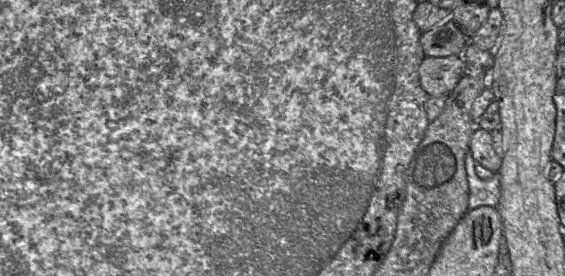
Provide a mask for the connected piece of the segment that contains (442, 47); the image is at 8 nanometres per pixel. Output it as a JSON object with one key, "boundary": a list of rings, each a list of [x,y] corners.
{"boundary":[[[452,18],[423,31],[420,43],[425,56],[462,55],[468,40]]]}

